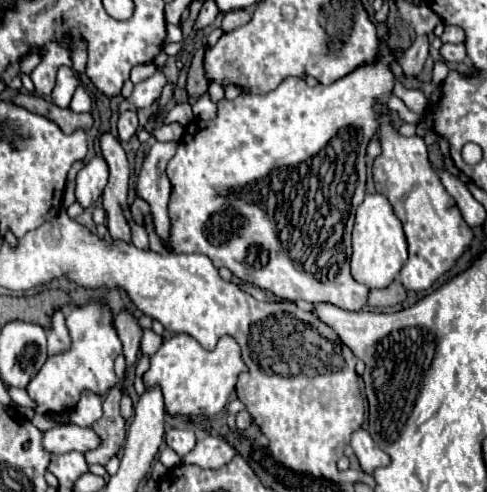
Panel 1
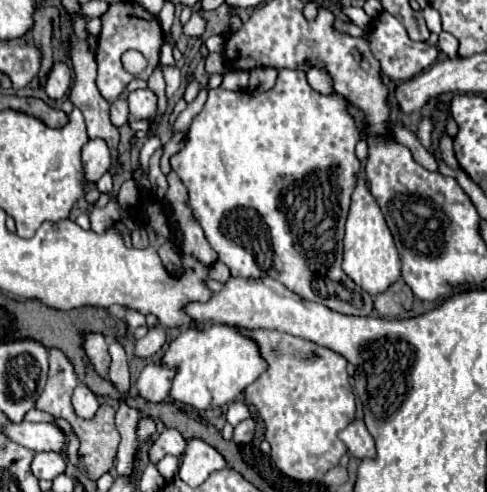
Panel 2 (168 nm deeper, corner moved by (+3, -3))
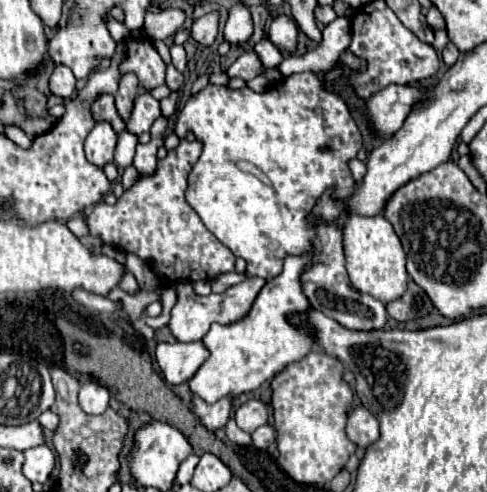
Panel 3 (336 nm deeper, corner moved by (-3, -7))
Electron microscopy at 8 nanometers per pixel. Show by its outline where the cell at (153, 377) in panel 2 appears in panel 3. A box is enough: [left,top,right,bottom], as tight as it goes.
[156,340,210,384]

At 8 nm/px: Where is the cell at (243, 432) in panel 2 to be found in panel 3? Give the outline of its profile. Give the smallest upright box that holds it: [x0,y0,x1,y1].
[252,424,276,450]

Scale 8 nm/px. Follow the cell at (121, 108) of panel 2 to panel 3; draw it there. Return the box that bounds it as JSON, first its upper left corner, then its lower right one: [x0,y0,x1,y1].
[114,72,138,122]

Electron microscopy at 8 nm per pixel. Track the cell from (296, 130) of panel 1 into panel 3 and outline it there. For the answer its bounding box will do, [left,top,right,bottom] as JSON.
[176,72,386,330]

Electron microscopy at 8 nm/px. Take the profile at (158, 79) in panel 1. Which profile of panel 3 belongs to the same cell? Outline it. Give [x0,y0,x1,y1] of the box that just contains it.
[126,92,160,136]

